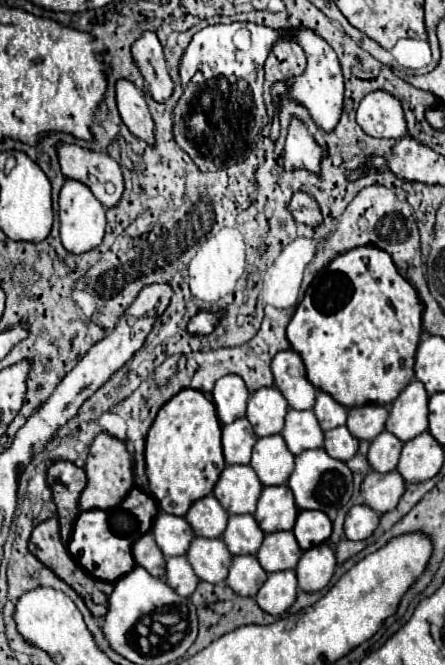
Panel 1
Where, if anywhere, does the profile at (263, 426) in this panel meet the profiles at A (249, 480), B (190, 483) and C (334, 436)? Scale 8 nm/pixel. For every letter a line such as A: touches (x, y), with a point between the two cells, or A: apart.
A: apart
B: apart
C: apart

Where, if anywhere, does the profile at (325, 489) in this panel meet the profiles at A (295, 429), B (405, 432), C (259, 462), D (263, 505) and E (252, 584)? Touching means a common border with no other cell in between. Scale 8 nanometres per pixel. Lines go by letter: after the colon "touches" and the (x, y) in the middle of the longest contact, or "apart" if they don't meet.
A: touches (307, 450)
B: apart
C: touches (292, 469)
D: touches (293, 496)
E: apart

